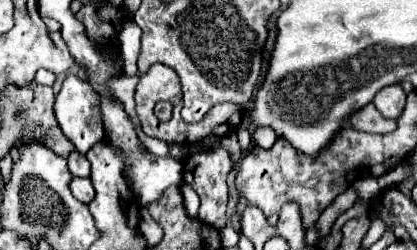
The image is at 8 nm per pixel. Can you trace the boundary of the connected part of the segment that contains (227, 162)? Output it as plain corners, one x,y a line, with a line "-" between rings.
216,148
216,150
206,150
206,152
200,152
188,160
184,160
184,180
190,184
192,180
192,186
196,190
196,194
200,196
200,212
198,212
198,218
206,224
212,222
214,228
222,230
226,226
226,204
228,204
228,184
226,184
226,178
228,178
228,172
232,170
232,160
228,156
228,152
224,148

